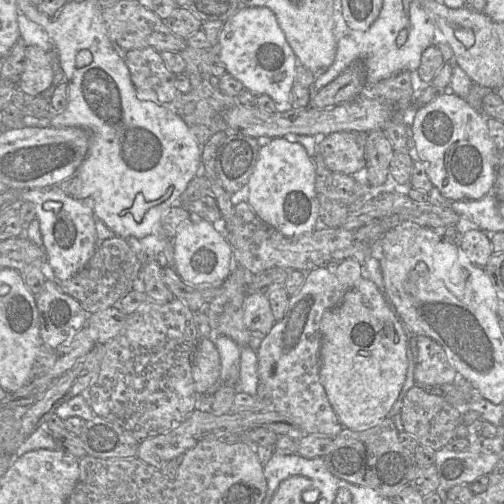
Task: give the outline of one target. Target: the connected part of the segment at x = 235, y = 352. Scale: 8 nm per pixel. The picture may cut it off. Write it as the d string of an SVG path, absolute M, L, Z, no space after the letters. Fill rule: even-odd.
M212 330L209 338L214 342L219 353L220 375L215 384L202 395L213 395L222 383L234 384L237 392L240 367L240 346L229 337Z

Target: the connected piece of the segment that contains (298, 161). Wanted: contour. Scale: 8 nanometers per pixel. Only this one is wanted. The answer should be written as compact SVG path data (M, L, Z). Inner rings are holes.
M285 137L260 141L256 164L248 181L247 203L257 217L287 237L315 229L319 203L315 191L315 168L305 148Z

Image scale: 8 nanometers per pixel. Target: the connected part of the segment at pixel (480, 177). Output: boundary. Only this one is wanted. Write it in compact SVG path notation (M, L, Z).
M449 89L439 93L429 104L414 110L412 134L420 161L426 173L440 193L449 201L478 200L493 194L497 164L501 152L492 141L488 131L488 119Z

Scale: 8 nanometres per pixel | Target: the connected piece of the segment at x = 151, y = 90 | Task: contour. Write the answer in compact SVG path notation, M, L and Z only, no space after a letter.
M152 47L129 50L125 52L125 63L138 91L157 97L163 105L177 97L175 75L166 67L161 52Z

